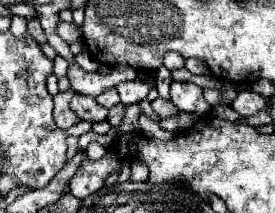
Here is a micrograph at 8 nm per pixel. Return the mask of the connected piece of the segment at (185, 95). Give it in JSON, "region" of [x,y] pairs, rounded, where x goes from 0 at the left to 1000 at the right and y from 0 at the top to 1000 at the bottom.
{"region":[[[629,390],[622,474],[651,521],[702,531],[702,390]]]}

